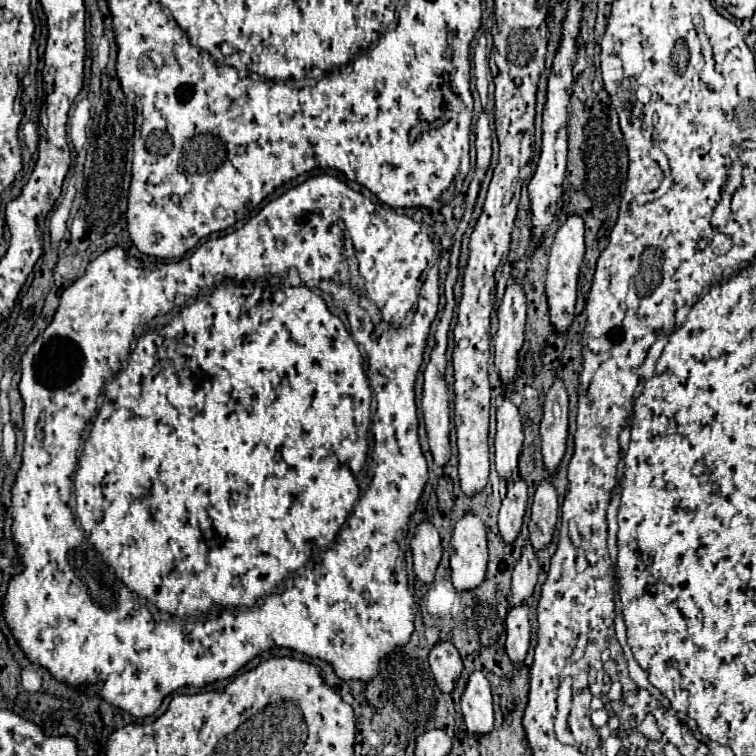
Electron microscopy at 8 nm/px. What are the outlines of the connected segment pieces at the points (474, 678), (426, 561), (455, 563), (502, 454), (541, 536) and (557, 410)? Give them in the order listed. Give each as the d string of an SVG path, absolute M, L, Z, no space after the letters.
M480 671L470 675L462 701L460 701L460 707L462 707L462 717L466 723L466 729L470 733L486 735L492 731L492 727L494 727L492 687Z
M422 521L410 543L414 555L414 573L422 583L432 583L442 557L440 535L430 521Z
M466 513L454 527L450 541L452 583L458 591L472 591L482 585L488 565L488 545L484 523Z
M508 395L502 399L502 405L496 411L496 421L498 421L498 431L496 431L496 441L494 441L496 471L504 481L510 481L518 465L518 457L522 453L524 433L522 433L518 409Z
M546 479L538 485L532 501L532 517L528 523L530 543L534 549L546 549L552 541L558 519L558 497L552 483Z
M560 379L554 381L552 389L546 395L544 417L540 423L542 435L542 455L544 467L552 475L556 473L564 451L566 451L566 435L568 435L568 395L566 387Z

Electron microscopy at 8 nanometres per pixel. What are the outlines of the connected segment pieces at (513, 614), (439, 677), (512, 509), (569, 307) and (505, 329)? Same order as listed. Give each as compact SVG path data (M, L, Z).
M512 607L506 617L506 653L510 661L518 667L524 665L526 653L530 647L530 623L528 623L528 607Z
M442 641L430 651L430 669L438 687L444 693L452 693L456 681L460 679L464 663L460 659L458 649L450 641Z
M522 479L514 481L514 485L508 485L508 495L502 501L500 515L498 515L498 529L504 539L504 543L514 543L522 529L522 521L526 515L528 505L528 489Z
M576 215L568 217L568 221L556 233L550 259L548 259L548 275L546 275L546 297L548 297L548 313L550 323L558 335L566 333L574 321L574 305L578 291L578 273L584 259L584 221Z
M512 283L498 309L498 333L494 337L494 365L502 385L510 385L518 373L518 353L524 345L526 297L520 283Z

